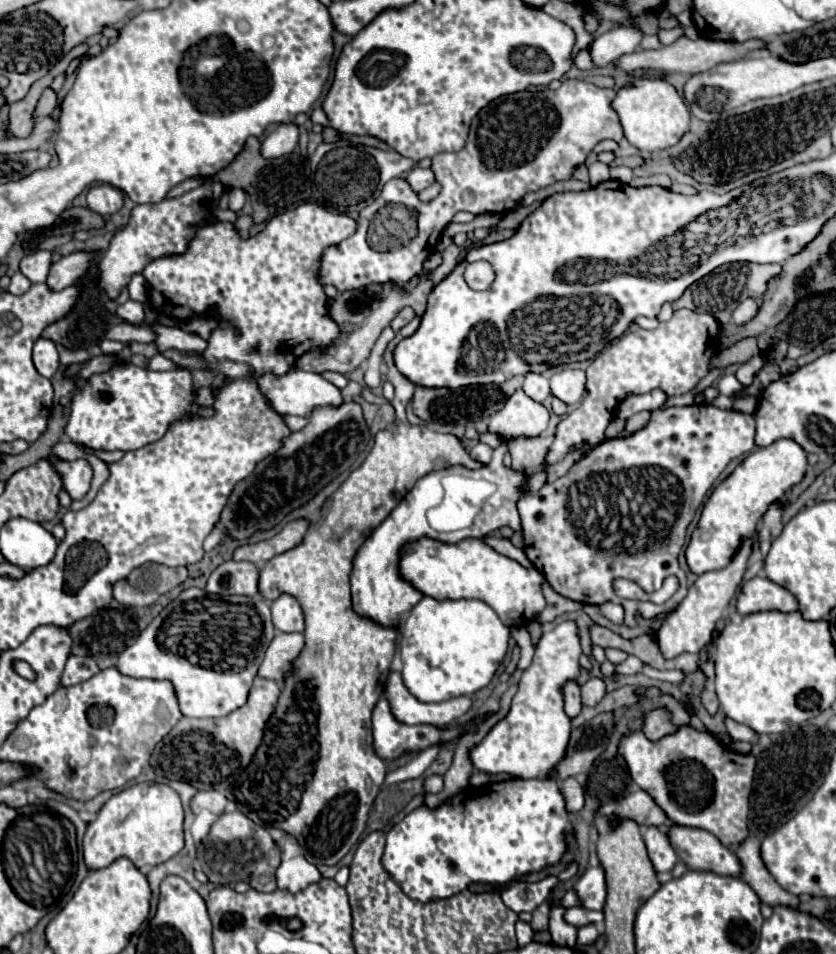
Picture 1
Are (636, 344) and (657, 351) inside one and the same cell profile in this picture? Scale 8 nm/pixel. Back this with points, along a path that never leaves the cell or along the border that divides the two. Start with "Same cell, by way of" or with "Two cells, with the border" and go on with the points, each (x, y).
Same cell, by way of (647, 351)

